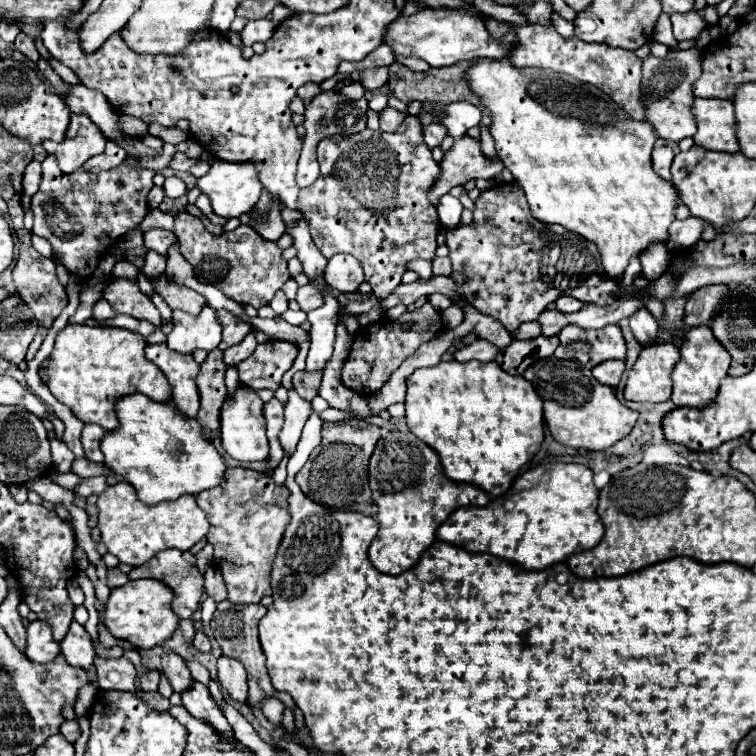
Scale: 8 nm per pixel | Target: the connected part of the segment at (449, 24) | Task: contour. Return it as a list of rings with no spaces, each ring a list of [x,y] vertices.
[[[420,10],[412,16],[398,16],[384,32],[384,44],[388,44],[396,56],[416,56],[426,60],[434,68],[452,66],[460,60],[474,58],[504,58],[514,36],[508,34],[504,40],[494,40],[486,32],[482,18],[468,14],[466,10]]]

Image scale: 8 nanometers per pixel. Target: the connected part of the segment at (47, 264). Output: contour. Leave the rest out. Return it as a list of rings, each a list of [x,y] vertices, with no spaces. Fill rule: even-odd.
[[[20,242],[18,260],[16,260],[16,266],[14,266],[14,284],[16,284],[18,294],[26,300],[26,304],[32,308],[34,316],[38,318],[40,330],[38,330],[34,340],[42,342],[44,336],[48,334],[48,330],[52,328],[54,318],[62,312],[62,308],[68,302],[66,288],[58,282],[58,276],[56,276],[56,264],[50,258],[44,258],[42,254],[38,254],[30,242]]]

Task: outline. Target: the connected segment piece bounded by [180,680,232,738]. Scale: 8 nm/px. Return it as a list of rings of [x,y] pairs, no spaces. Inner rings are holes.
[[[194,680],[192,686],[184,692],[180,692],[182,696],[182,706],[196,718],[212,724],[224,738],[232,738],[232,728],[228,724],[228,720],[224,718],[224,714],[220,712],[220,708],[216,706],[216,702],[212,700],[208,688]]]

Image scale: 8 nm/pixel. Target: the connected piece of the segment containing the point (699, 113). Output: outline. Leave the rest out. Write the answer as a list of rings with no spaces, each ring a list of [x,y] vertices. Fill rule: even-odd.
[[[696,98],[696,124],[698,132],[694,142],[706,150],[738,152],[736,114],[730,100]]]

